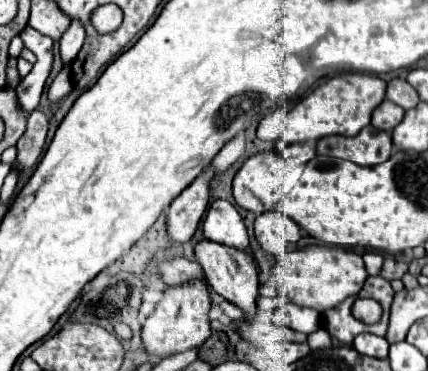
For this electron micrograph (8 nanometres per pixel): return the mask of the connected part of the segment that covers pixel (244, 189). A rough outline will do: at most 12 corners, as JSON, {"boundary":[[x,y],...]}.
{"boundary":[[260,152],[234,178],[234,200],[252,214],[276,210],[304,166]]}

